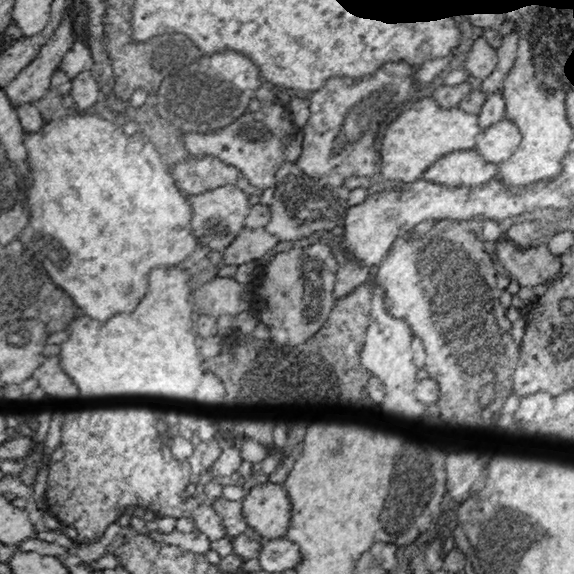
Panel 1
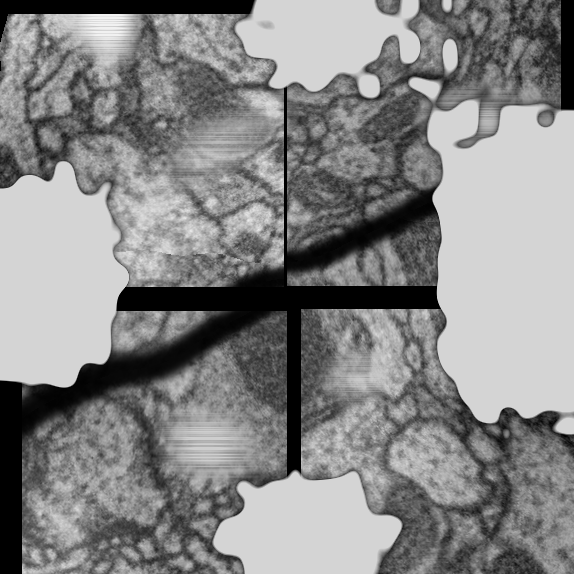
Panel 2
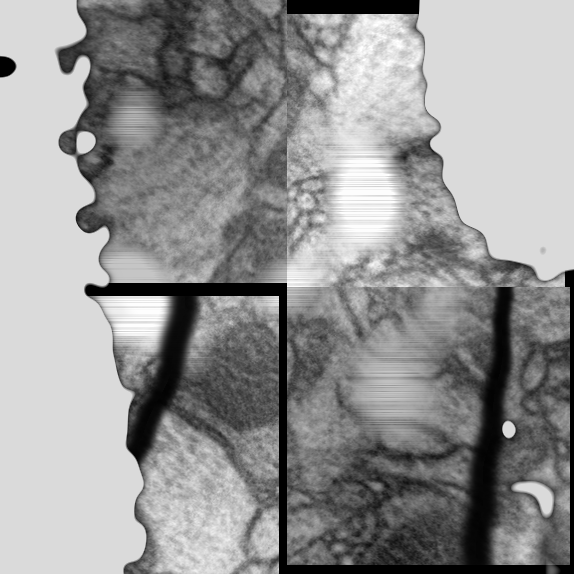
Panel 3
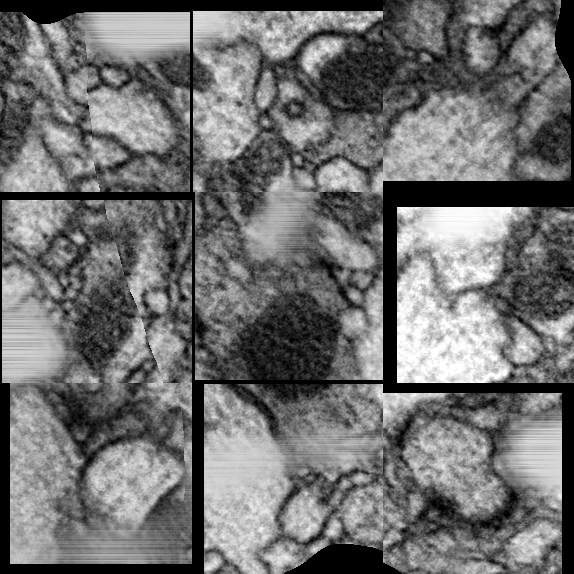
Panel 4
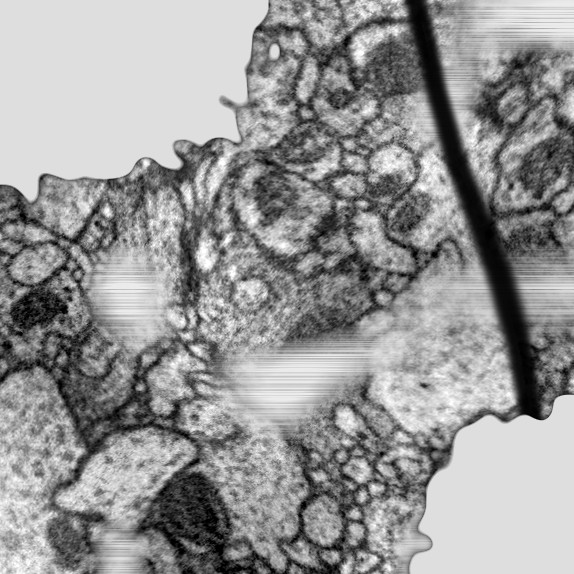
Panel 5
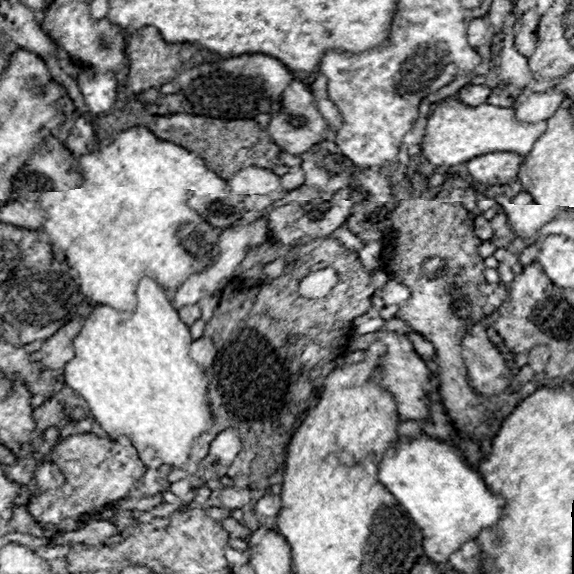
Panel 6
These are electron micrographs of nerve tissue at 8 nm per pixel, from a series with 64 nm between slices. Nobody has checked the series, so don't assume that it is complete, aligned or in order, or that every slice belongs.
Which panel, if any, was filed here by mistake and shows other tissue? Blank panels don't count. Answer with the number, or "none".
none

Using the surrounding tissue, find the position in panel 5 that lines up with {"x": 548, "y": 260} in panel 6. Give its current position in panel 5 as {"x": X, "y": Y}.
{"x": 50, "y": 265}

